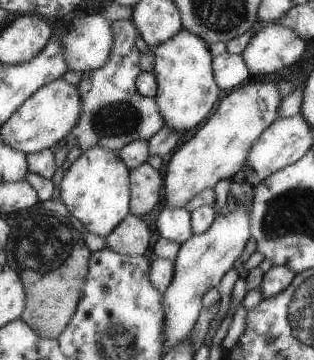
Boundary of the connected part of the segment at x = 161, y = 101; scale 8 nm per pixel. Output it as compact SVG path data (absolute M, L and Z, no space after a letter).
M183 28L169 41L156 45L154 57L153 72L158 85L154 98L161 111L161 117L165 120L165 126L182 134L191 131L203 119L207 119L217 101L220 101L221 88L215 81L213 55L209 51L209 44Z

